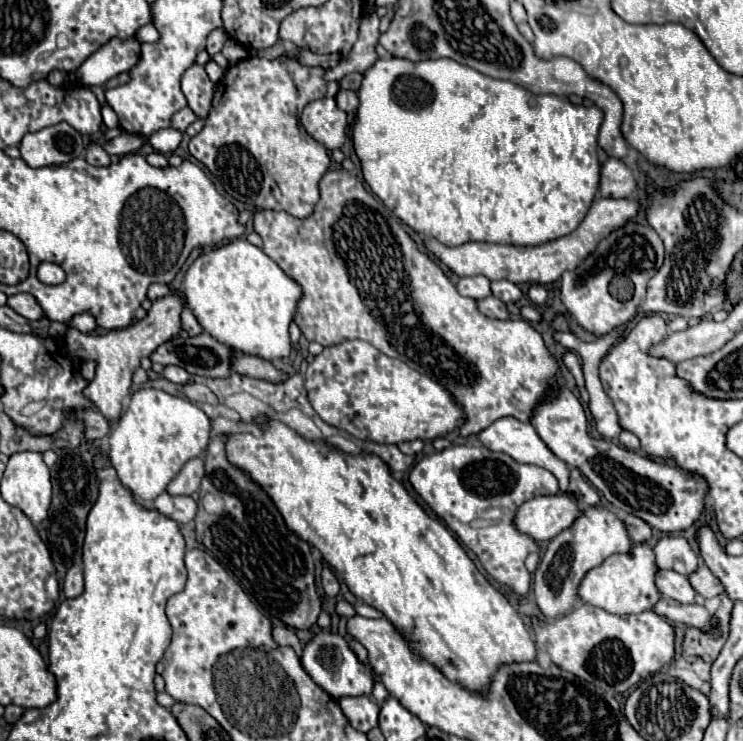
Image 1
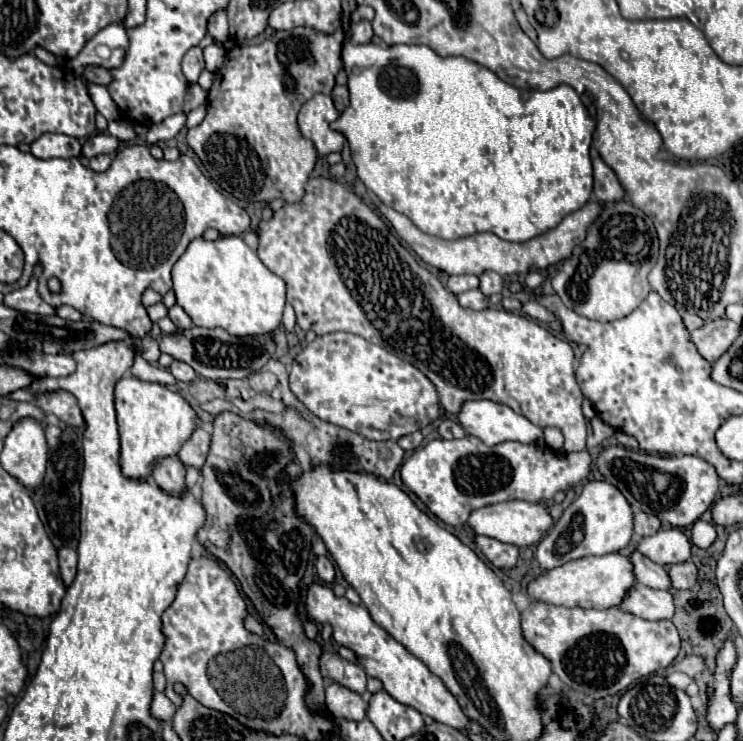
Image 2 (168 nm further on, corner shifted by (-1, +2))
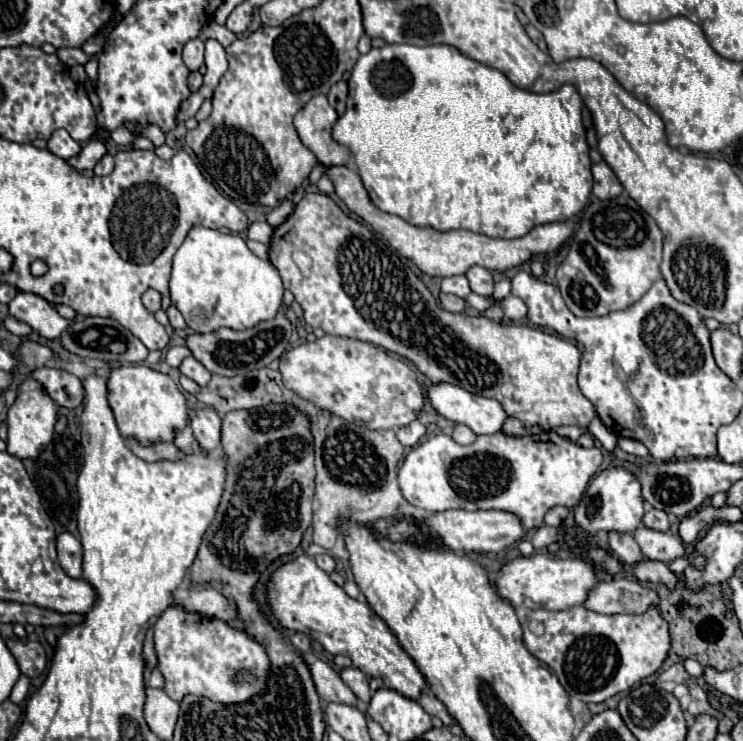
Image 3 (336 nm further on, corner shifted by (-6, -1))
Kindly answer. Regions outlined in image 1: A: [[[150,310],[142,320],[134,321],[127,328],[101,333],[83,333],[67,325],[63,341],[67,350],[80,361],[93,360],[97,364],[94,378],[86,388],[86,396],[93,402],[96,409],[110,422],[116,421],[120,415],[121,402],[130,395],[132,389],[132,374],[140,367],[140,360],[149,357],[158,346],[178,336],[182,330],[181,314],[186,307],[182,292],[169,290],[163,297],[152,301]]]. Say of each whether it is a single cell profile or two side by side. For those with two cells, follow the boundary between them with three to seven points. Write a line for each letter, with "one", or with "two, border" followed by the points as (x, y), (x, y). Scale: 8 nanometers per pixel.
A: one

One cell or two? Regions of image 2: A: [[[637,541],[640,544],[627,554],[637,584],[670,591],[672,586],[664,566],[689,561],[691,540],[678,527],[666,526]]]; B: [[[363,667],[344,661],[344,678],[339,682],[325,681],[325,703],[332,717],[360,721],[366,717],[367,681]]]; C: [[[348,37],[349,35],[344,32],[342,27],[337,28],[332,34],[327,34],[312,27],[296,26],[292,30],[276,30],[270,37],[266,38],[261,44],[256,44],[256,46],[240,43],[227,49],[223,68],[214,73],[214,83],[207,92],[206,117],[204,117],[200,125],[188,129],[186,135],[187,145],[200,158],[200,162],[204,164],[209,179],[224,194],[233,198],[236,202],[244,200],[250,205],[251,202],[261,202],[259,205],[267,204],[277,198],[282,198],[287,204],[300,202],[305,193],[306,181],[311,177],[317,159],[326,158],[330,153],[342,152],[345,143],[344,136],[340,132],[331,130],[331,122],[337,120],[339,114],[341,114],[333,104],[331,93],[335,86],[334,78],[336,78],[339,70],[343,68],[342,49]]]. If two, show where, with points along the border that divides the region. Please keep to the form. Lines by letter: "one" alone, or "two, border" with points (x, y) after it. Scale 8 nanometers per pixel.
A: two, border (634, 547), (649, 557), (663, 566)
B: two, border (338, 683), (351, 689), (364, 696)
C: two, border (330, 95), (320, 92), (314, 93), (297, 112), (297, 128), (311, 143), (317, 158)

